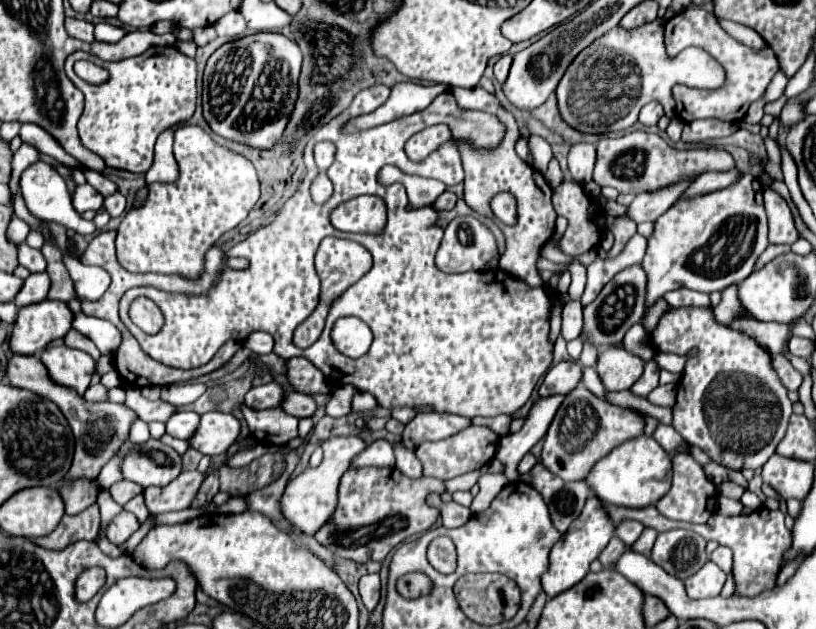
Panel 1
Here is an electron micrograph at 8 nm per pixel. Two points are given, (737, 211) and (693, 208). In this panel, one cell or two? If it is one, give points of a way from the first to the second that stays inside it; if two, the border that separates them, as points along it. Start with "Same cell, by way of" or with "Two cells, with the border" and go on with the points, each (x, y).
Same cell, by way of (716, 198)

